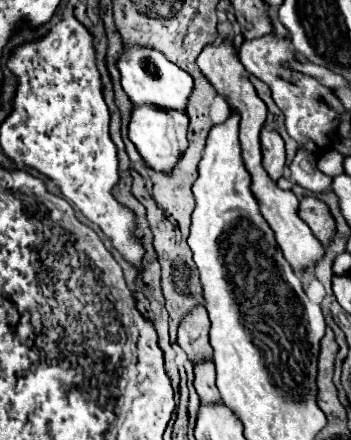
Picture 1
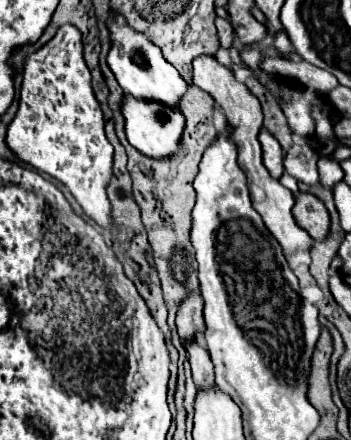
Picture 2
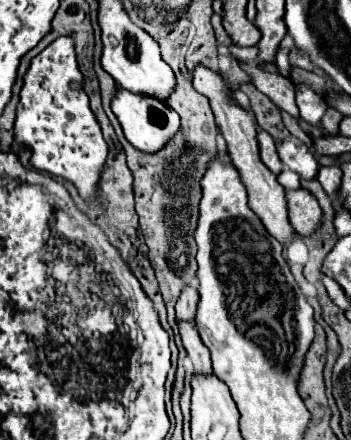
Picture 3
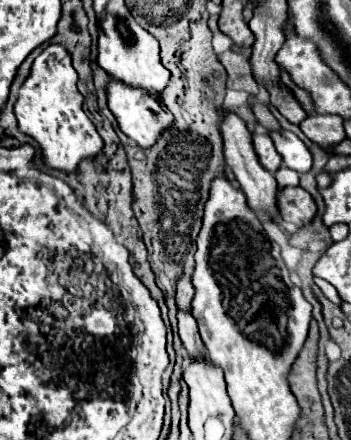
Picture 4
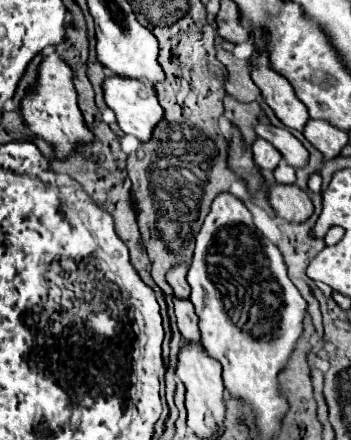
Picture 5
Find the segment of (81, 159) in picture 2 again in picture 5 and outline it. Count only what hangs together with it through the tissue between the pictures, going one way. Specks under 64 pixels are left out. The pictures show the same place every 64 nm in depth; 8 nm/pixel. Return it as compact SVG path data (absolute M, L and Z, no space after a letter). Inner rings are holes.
M54 48L44 50L38 82L32 90L28 90L26 98L22 100L20 112L24 116L26 128L30 128L36 136L48 140L54 146L58 158L66 158L70 152L74 152L78 142L92 140L92 132L88 132L88 128L82 124L82 114L78 110L76 90L72 84L72 70Z

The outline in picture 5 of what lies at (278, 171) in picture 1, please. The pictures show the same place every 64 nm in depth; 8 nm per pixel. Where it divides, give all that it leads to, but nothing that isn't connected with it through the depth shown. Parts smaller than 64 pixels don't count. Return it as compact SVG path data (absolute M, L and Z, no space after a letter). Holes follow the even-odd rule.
M256 138L254 146L252 146L252 158L254 158L254 164L258 168L264 168L264 170L274 170L280 162L280 152L266 140L262 138Z

